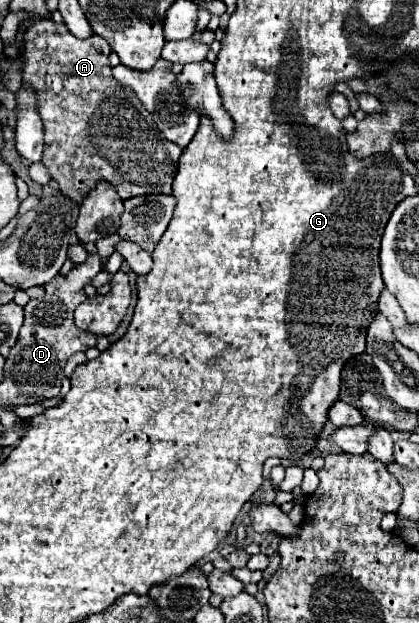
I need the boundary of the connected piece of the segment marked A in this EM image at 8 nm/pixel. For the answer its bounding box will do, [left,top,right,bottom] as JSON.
[23,19,183,203]

